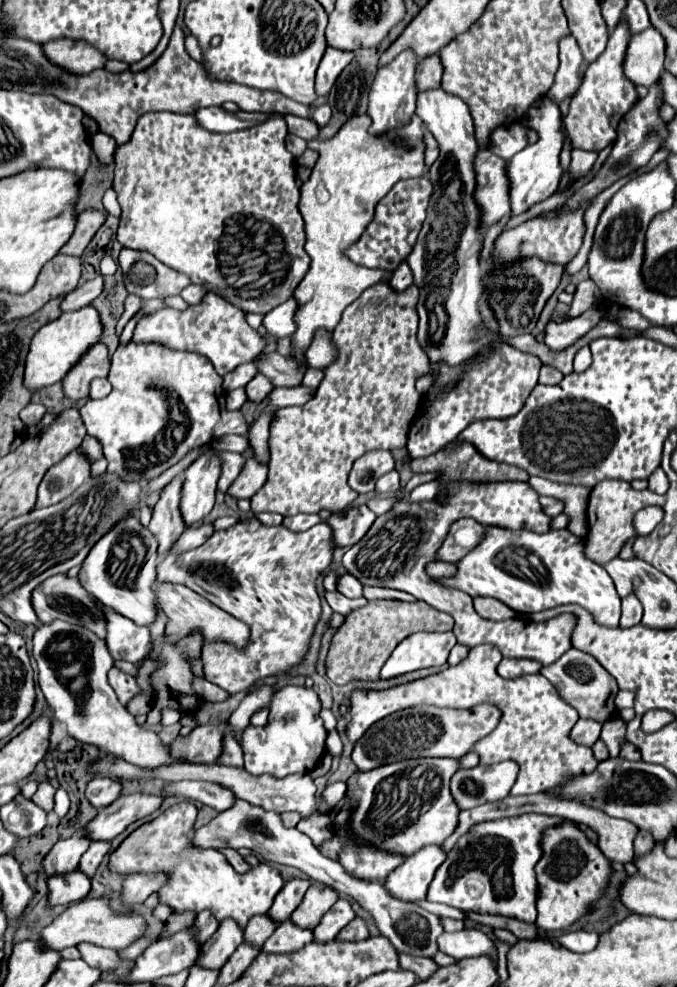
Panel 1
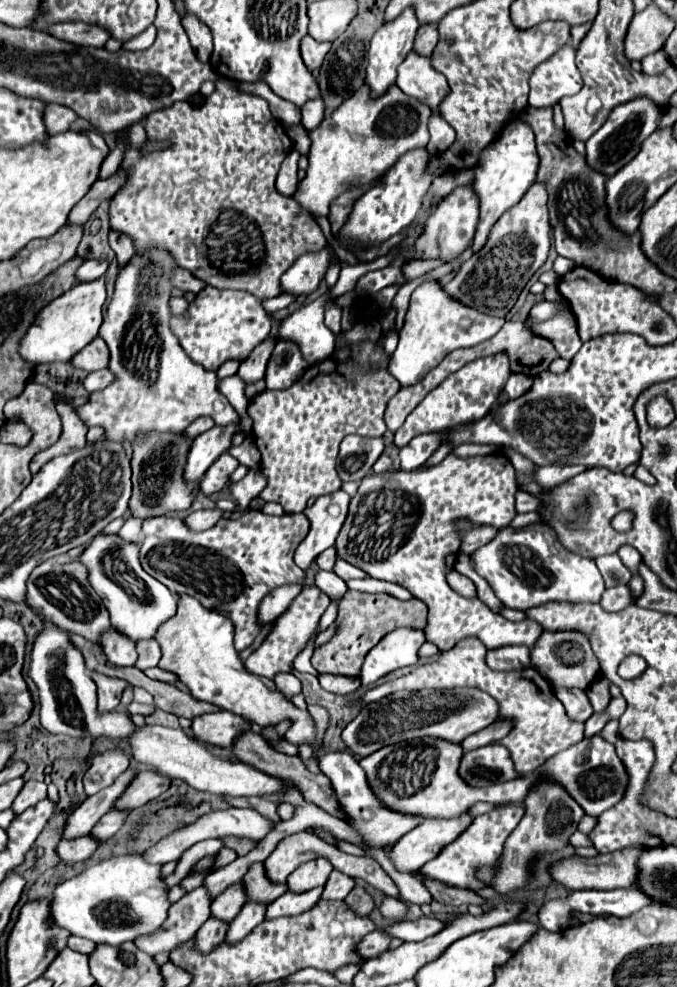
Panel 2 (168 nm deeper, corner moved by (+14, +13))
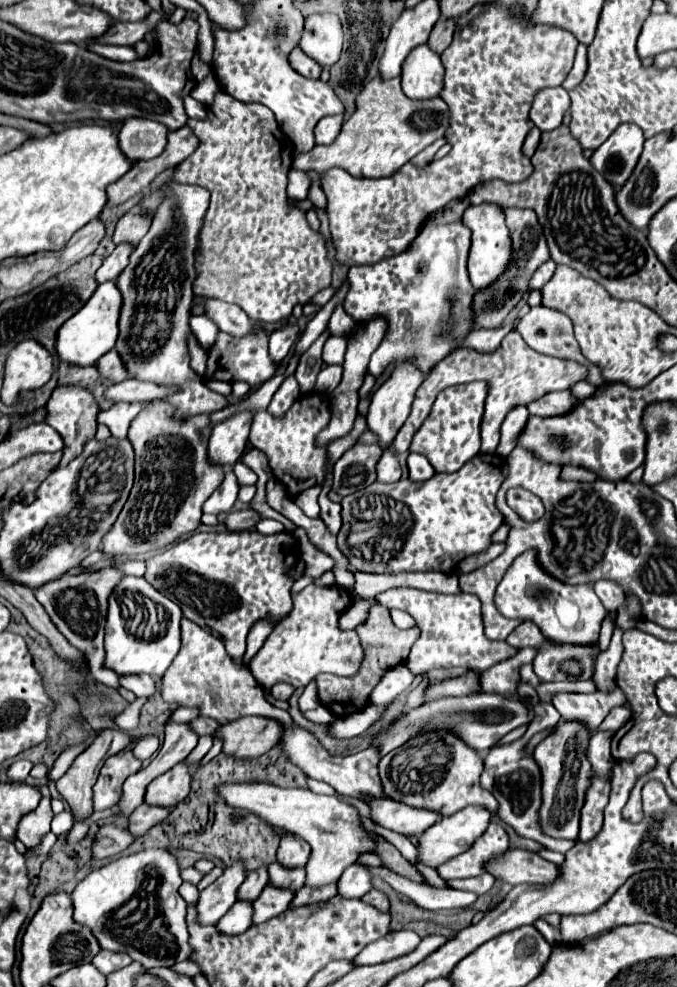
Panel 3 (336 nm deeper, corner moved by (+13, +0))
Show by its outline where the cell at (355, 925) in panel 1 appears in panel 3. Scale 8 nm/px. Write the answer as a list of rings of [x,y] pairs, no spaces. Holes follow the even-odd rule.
[[[371,889],[367,895],[363,895],[365,903],[371,903],[373,907],[377,907],[379,911],[389,911],[389,899],[385,893],[381,893],[379,889]]]

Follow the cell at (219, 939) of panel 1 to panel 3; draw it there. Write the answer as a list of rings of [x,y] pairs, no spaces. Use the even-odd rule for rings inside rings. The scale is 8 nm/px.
[[[259,867],[249,873],[245,883],[239,887],[239,899],[257,899],[263,887],[269,883],[267,867]]]

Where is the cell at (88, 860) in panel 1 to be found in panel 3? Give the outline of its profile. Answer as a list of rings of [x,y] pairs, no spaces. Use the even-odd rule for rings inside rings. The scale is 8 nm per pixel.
[[[143,803],[143,807],[137,807],[131,815],[129,815],[129,823],[127,827],[131,827],[131,833],[135,837],[145,835],[153,825],[161,823],[163,819],[167,819],[171,813],[171,807],[153,807]]]

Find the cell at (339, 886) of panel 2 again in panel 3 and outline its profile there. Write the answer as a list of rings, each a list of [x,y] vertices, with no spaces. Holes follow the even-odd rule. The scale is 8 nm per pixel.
[[[355,863],[355,865],[347,867],[347,871],[343,871],[337,885],[339,885],[339,893],[347,899],[361,899],[367,891],[373,889],[371,873],[361,863]]]

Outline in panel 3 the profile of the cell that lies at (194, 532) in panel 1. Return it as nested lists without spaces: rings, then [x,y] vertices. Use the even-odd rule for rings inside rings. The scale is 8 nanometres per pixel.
[[[245,509],[237,513],[229,513],[225,525],[229,531],[243,531],[243,529],[253,529],[259,521],[261,521],[261,515],[257,511]]]

